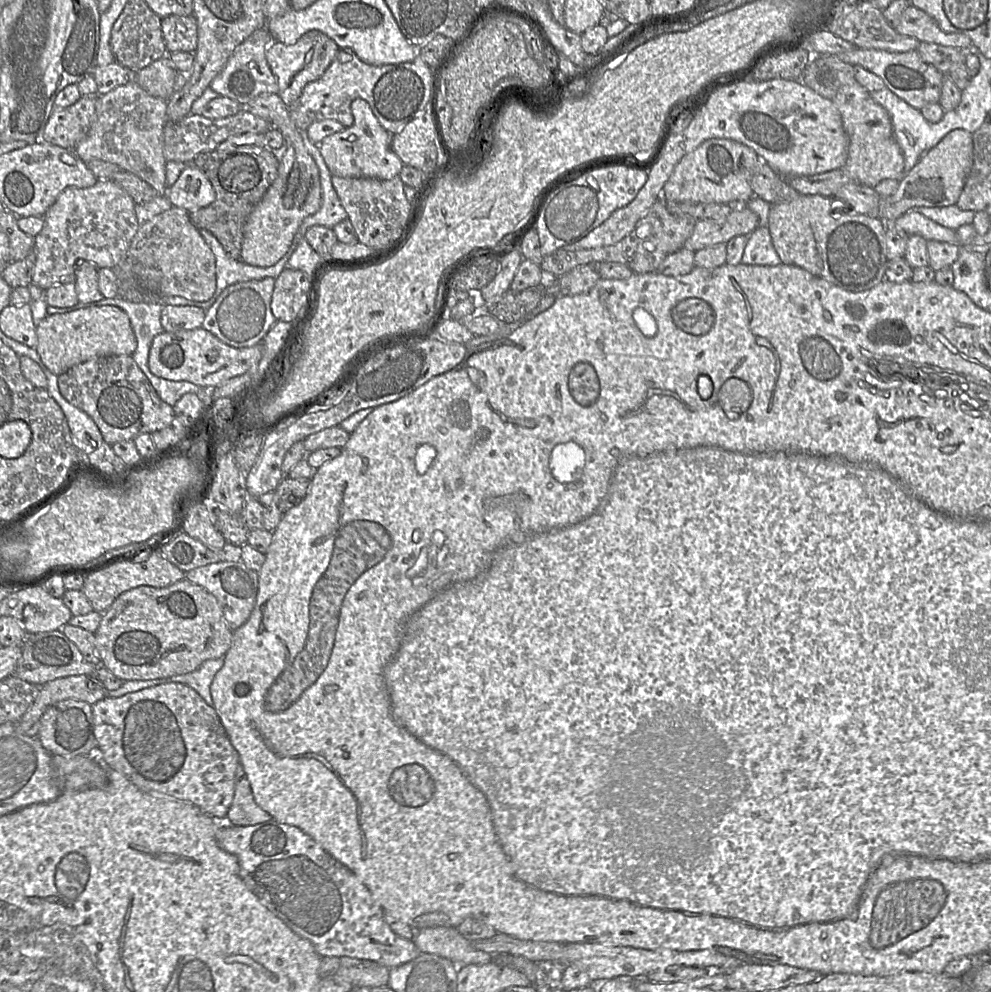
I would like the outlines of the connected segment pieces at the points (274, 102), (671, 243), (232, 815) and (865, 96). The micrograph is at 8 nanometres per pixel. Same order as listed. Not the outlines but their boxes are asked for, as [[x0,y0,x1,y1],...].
[[240,94,320,267],[540,200,697,276],[225,763,271,826],[832,81,904,188]]

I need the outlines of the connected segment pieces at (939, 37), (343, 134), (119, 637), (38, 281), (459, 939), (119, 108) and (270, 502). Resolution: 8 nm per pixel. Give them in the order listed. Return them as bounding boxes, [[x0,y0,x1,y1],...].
[[890,5,972,49],[315,99,404,180],[94,577,233,681],[32,179,138,290],[412,927,496,965],[75,82,168,195],[242,492,282,531]]

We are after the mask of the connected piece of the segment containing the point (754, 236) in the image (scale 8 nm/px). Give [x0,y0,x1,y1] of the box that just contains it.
[741,227,782,266]

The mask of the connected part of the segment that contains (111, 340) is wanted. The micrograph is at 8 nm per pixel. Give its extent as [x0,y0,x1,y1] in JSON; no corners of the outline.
[36,306,137,376]

